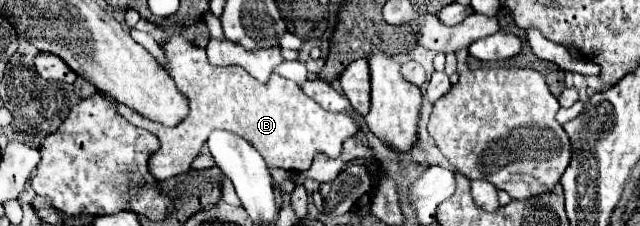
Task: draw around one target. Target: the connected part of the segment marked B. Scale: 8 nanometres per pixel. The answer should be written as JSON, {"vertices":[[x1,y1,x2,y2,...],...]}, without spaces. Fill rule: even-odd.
{"vertices":[[171,33,167,37,167,41,163,43,163,53,165,53,165,65,161,67,169,73,177,89,189,101,189,115,179,125,165,127,157,121,139,115,135,109,129,109,127,105,115,101,111,95,97,91,105,99,109,99,115,105,117,113,125,117,129,123,145,127,159,137,161,147,149,159,149,173,157,181,189,171,191,161,199,155,211,131,217,129,231,131,249,141,263,155,269,167,279,167,297,173,311,167,313,155,317,151,325,153,327,157,339,157,343,141,355,135,355,123,351,117,343,113,325,111,321,105,309,99,297,83,277,73,271,73,269,81,261,83,255,77,251,77,243,67,237,65,215,67,209,63,205,49,191,43,181,33,179,35]]}

